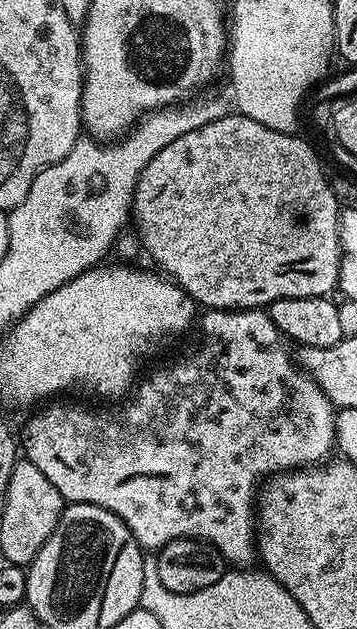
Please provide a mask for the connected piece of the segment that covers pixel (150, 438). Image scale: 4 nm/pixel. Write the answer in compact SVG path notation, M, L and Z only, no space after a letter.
M207 309L198 316L198 331L199 348L196 351L181 356L176 363L167 363L164 367L149 372L147 376L144 374L138 380L134 390L130 392L129 398L122 404L124 407L108 419L102 419L101 416L94 415L89 408L78 407L75 403L51 401L40 406L36 410L40 411L27 423L25 457L33 465L37 465L37 469L41 469L41 473L45 473L49 481L53 481L57 493L61 493L63 500L67 503L92 503L113 513L131 530L140 547L148 552L158 552L160 547L169 545L169 541L174 539L199 539L219 550L228 564L239 569L247 569L254 564L251 562L256 562L257 559L257 488L268 477L278 475L280 471L293 471L322 464L336 450L337 408L319 388L317 381L313 381L313 377L306 375L303 368L295 362L292 348L287 348L288 340L279 327L273 325L271 316L266 310L213 311Z

